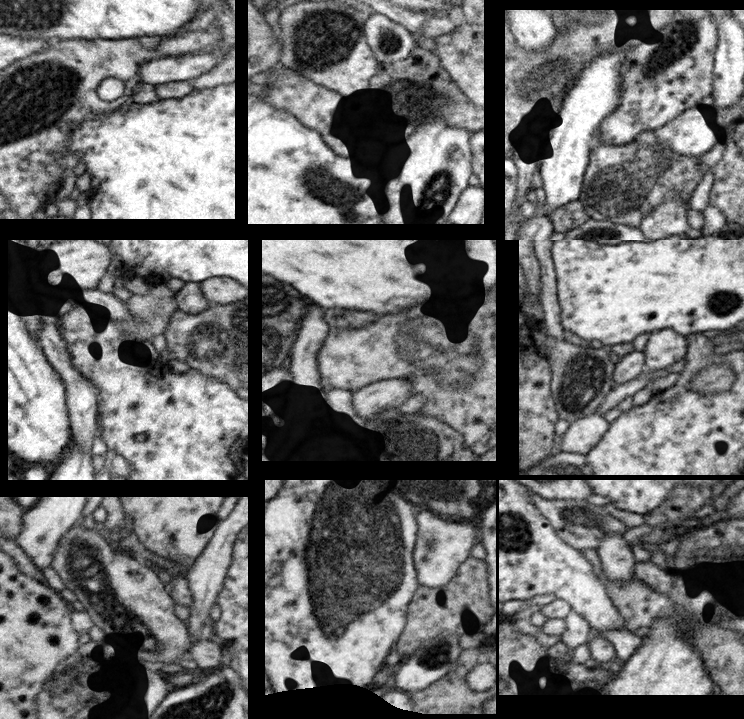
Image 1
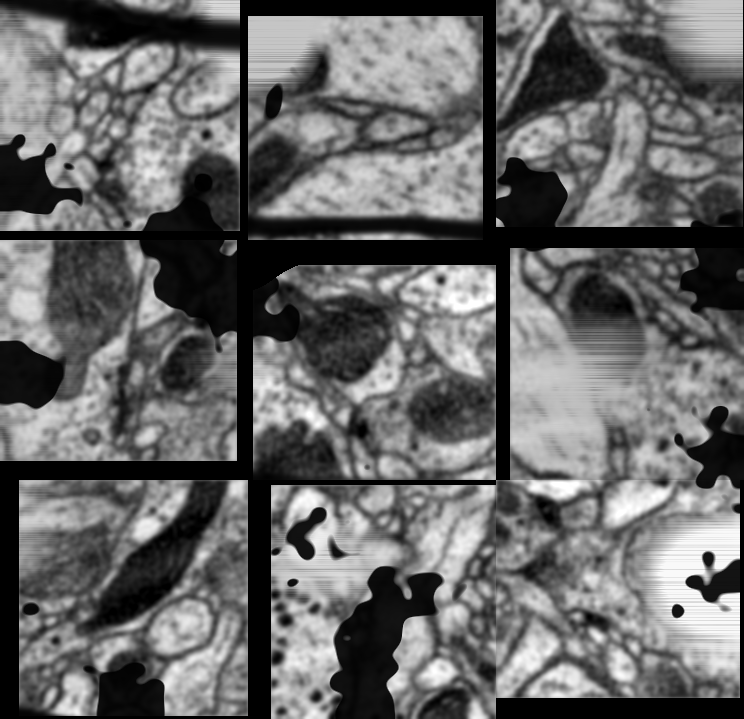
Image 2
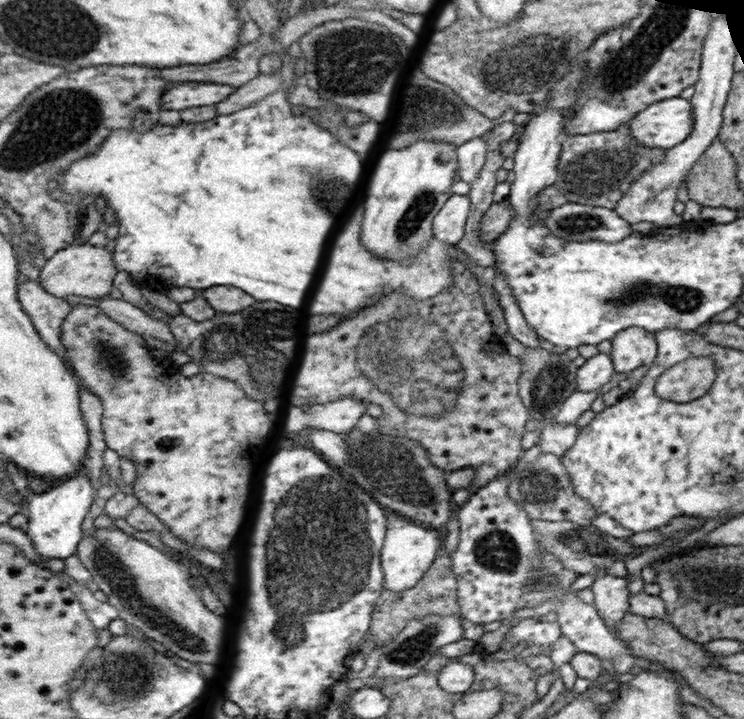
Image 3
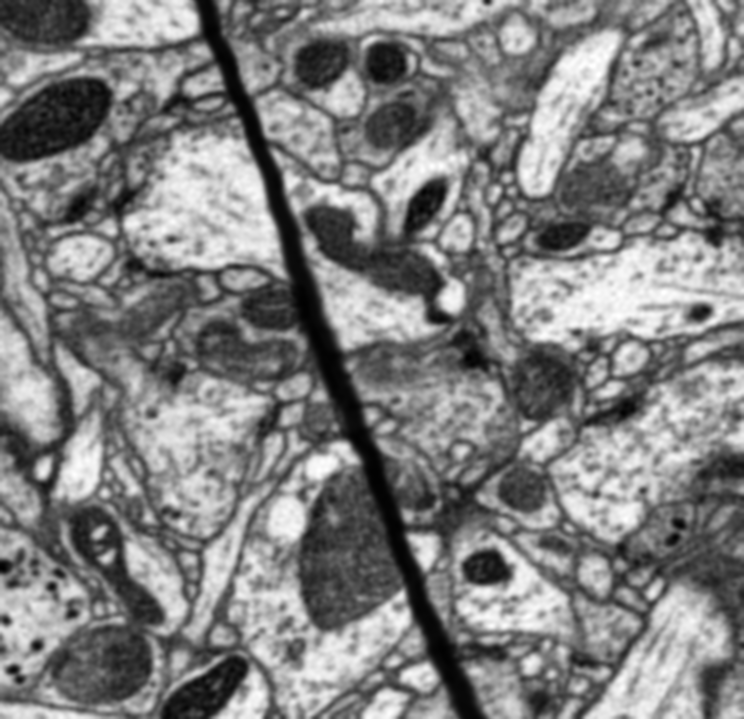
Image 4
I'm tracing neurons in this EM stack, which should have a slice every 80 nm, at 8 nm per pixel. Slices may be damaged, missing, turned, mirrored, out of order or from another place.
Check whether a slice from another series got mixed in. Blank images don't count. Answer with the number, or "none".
none

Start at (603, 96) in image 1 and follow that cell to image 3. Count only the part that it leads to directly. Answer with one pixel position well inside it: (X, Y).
(571, 292)

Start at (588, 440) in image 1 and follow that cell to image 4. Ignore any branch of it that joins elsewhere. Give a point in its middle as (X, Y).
(554, 437)

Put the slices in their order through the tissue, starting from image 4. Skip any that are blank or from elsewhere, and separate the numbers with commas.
4, 1, 3, 2

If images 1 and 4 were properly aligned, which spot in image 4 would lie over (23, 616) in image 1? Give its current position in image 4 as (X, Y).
(36, 594)

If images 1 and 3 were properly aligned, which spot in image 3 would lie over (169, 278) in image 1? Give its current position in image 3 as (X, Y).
(177, 284)

